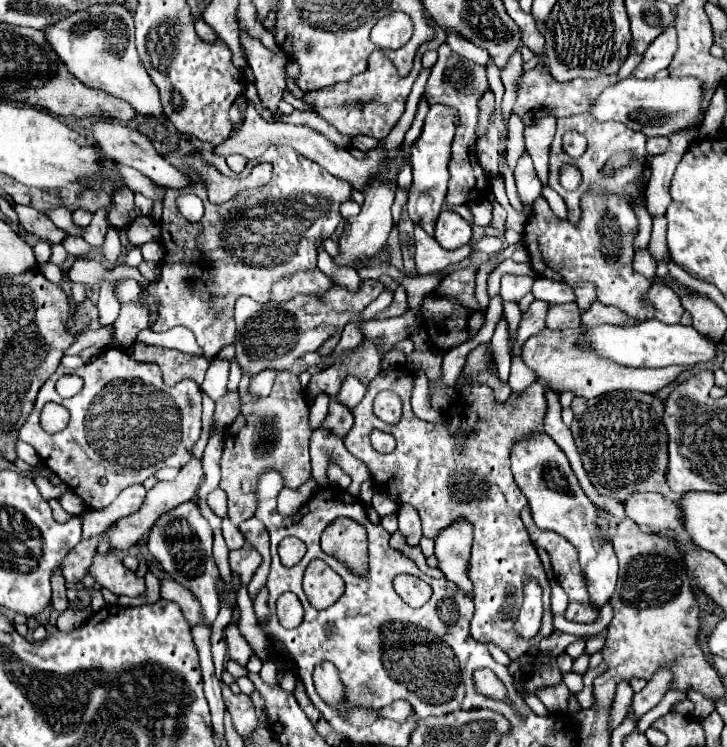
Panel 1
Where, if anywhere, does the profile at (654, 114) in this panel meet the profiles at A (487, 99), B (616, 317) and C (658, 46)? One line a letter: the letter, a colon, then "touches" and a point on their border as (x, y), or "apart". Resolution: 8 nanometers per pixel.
A: apart
B: apart
C: touches (641, 79)

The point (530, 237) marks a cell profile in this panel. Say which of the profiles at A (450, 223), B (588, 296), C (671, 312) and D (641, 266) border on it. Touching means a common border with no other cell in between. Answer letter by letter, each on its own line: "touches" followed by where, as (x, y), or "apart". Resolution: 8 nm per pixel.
A: apart
B: touches (588, 283)
C: touches (650, 301)
D: touches (636, 270)

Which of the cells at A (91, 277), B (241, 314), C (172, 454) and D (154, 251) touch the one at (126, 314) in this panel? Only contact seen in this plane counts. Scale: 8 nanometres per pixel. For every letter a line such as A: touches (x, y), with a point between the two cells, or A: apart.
A: apart
B: apart
C: touches (119, 348)
D: apart

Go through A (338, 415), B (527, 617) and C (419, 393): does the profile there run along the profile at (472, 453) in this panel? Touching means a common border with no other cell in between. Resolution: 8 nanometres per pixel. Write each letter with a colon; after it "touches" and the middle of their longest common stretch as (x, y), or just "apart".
A: touches (352, 425)
B: touches (541, 600)
C: touches (412, 408)

